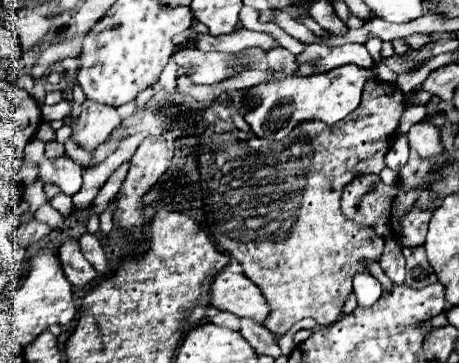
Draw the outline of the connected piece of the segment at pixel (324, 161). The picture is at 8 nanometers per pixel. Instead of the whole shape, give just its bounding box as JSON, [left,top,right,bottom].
[183,87,405,335]

